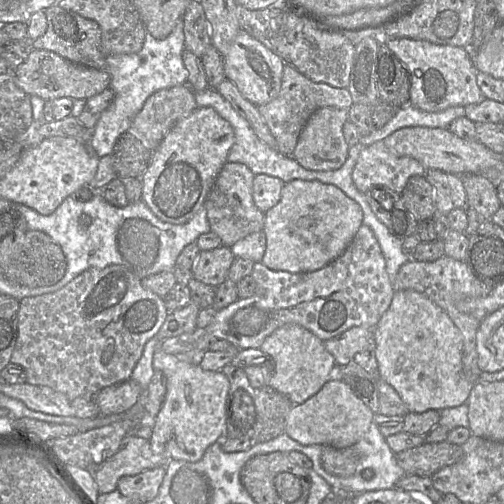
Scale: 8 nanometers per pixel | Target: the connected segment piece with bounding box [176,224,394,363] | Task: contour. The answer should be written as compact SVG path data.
M362 224L354 239L343 254L333 262L314 272L290 273L273 271L262 263L254 263L251 273L257 284L256 293L246 299L237 299L224 309L217 311L213 320L200 329L200 337L187 353L176 356L181 361L198 362L215 340L226 340L239 349L258 349L263 341L276 329L286 324L297 324L307 329L323 342L346 330L362 326L373 329L391 304L393 287L385 268L380 245L373 231Z

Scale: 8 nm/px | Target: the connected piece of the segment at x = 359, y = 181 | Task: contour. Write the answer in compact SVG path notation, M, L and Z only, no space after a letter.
M376 141L360 151L352 179L362 193L373 185L381 184L400 195L411 176L425 175L425 172L425 167L416 159L397 156L383 141Z

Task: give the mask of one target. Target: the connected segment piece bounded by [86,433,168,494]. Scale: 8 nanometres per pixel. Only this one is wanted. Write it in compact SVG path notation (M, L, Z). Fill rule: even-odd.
M130 433L122 439L118 450L111 457L100 464L90 464L86 470L95 480L99 494L105 494L116 490L118 480L123 476L134 476L157 467L165 467L167 463L165 456L153 452L149 440Z

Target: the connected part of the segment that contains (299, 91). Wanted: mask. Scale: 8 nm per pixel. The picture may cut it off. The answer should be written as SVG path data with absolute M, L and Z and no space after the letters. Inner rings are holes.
M285 64L278 95L270 102L258 106L258 111L277 142L277 151L292 156L299 135L313 112L323 107L349 109L352 104L352 96L347 88L336 88L323 82L314 82L292 65Z

